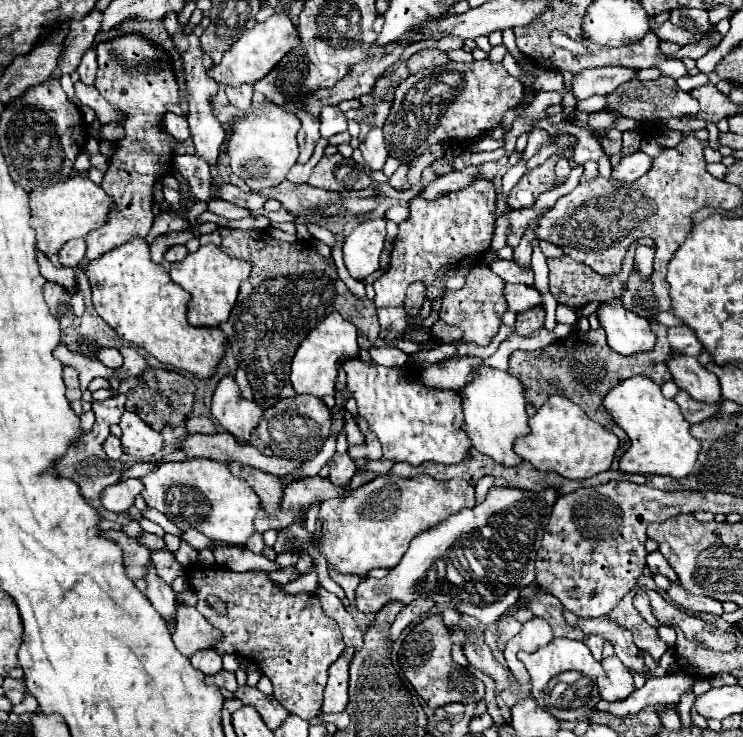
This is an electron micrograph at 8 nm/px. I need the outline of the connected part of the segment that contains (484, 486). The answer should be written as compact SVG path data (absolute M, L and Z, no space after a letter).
M490 475L488 477L482 477L476 483L476 503L482 503L492 487L506 487L506 485L508 483L504 483L504 479L500 479L500 477L490 477Z

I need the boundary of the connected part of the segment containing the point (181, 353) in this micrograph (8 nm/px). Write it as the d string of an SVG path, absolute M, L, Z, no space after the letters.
M134 237L122 247L114 247L90 261L84 271L92 287L96 313L122 339L146 349L146 353L154 355L158 361L190 371L200 379L214 373L216 363L224 355L226 335L218 327L192 327L186 321L188 291L176 285L160 263L152 261L150 245L142 237Z

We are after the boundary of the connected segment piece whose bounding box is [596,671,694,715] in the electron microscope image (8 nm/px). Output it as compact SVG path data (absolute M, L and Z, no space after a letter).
M678 671L672 675L664 675L664 677L648 677L644 687L632 691L632 695L624 701L618 703L604 703L598 701L596 709L600 711L610 711L616 715L630 715L630 713L638 713L644 707L650 705L658 705L658 703L678 703L680 697L688 691L694 689L694 677Z

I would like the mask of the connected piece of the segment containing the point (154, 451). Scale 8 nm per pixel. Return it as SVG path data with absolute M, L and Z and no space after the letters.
M124 411L120 427L122 427L122 437L120 437L122 449L124 453L136 459L152 461L164 447L162 433L148 427L134 411Z

